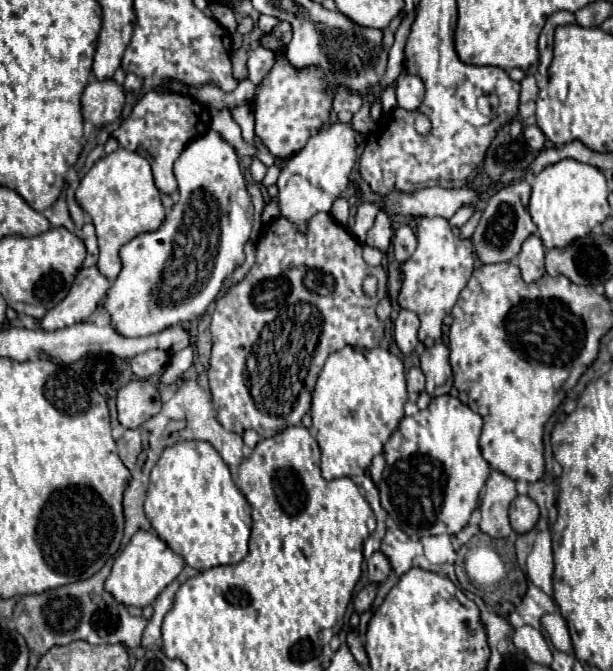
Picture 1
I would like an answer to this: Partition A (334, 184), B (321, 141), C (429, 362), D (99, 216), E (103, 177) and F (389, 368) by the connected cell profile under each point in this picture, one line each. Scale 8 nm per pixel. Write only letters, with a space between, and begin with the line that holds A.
A B
C
D E
F

